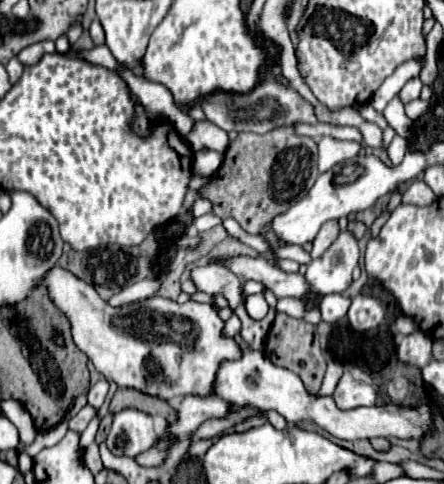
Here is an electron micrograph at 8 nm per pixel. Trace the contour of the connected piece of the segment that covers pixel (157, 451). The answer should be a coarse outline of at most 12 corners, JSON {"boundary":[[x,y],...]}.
{"boundary":[[176,437],[158,441],[134,457],[142,467],[158,467],[166,461]]}

